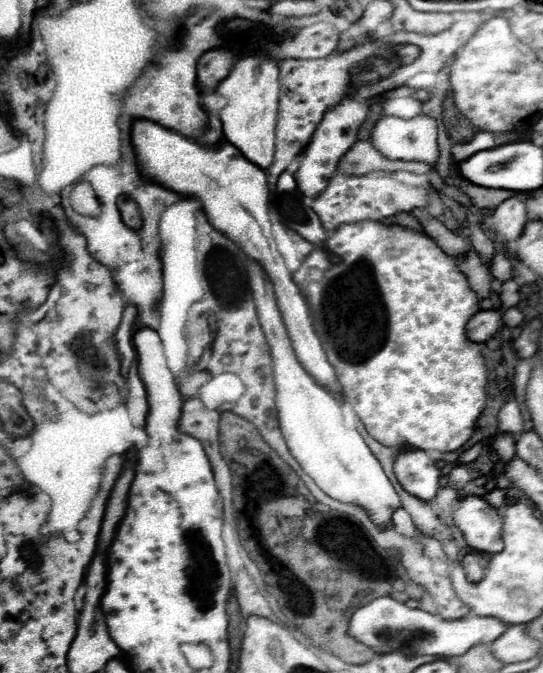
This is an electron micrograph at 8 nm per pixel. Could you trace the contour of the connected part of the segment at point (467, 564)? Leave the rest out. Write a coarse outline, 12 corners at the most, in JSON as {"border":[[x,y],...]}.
{"border":[[466,554],[464,570],[472,582],[484,576],[482,554]]}

